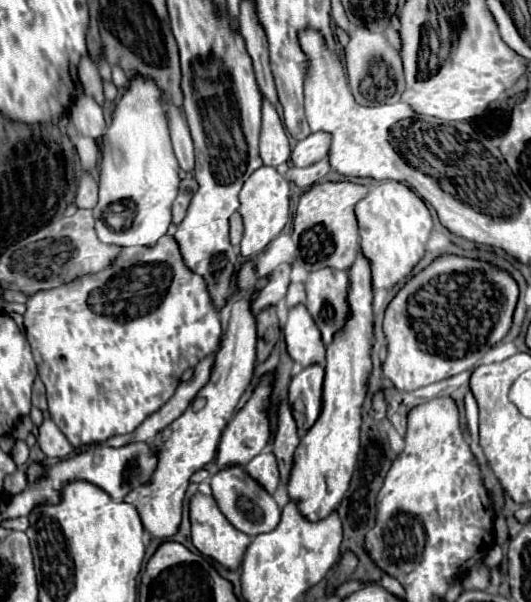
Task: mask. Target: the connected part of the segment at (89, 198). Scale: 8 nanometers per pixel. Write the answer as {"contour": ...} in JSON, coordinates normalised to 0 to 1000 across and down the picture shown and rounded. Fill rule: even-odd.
{"contour":[[[169,287],[154,291],[154,301],[147,307],[147,321],[143,321],[143,341],[151,347],[177,347],[185,334],[185,307],[177,304]]]}

